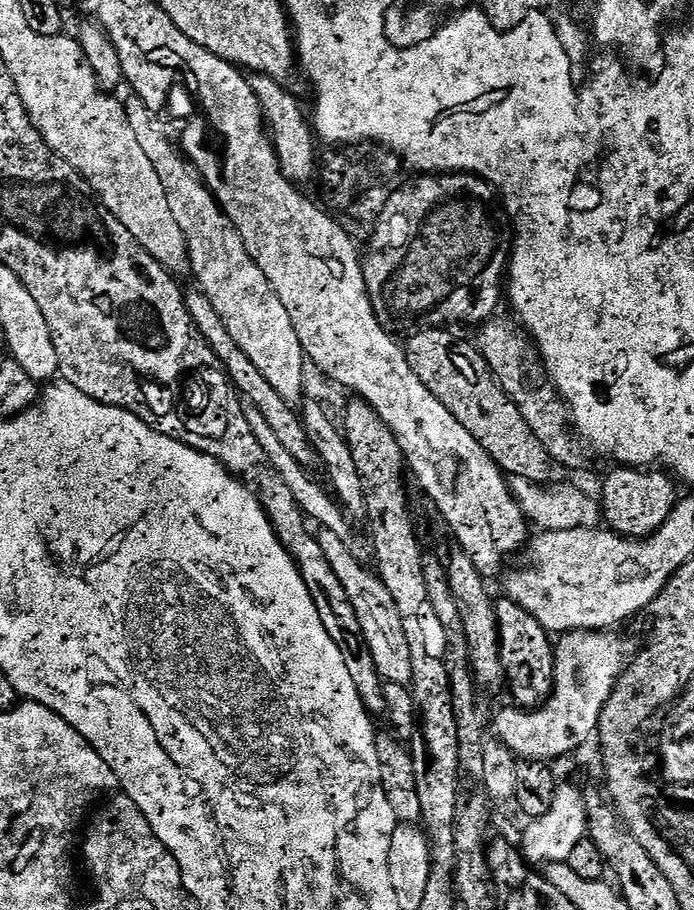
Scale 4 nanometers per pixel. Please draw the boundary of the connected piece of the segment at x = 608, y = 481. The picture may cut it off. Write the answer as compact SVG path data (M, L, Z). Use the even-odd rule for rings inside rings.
M628 466L613 469L604 480L604 493L598 496L603 523L613 532L631 538L640 538L659 529L678 501L677 481L664 470L633 470Z

